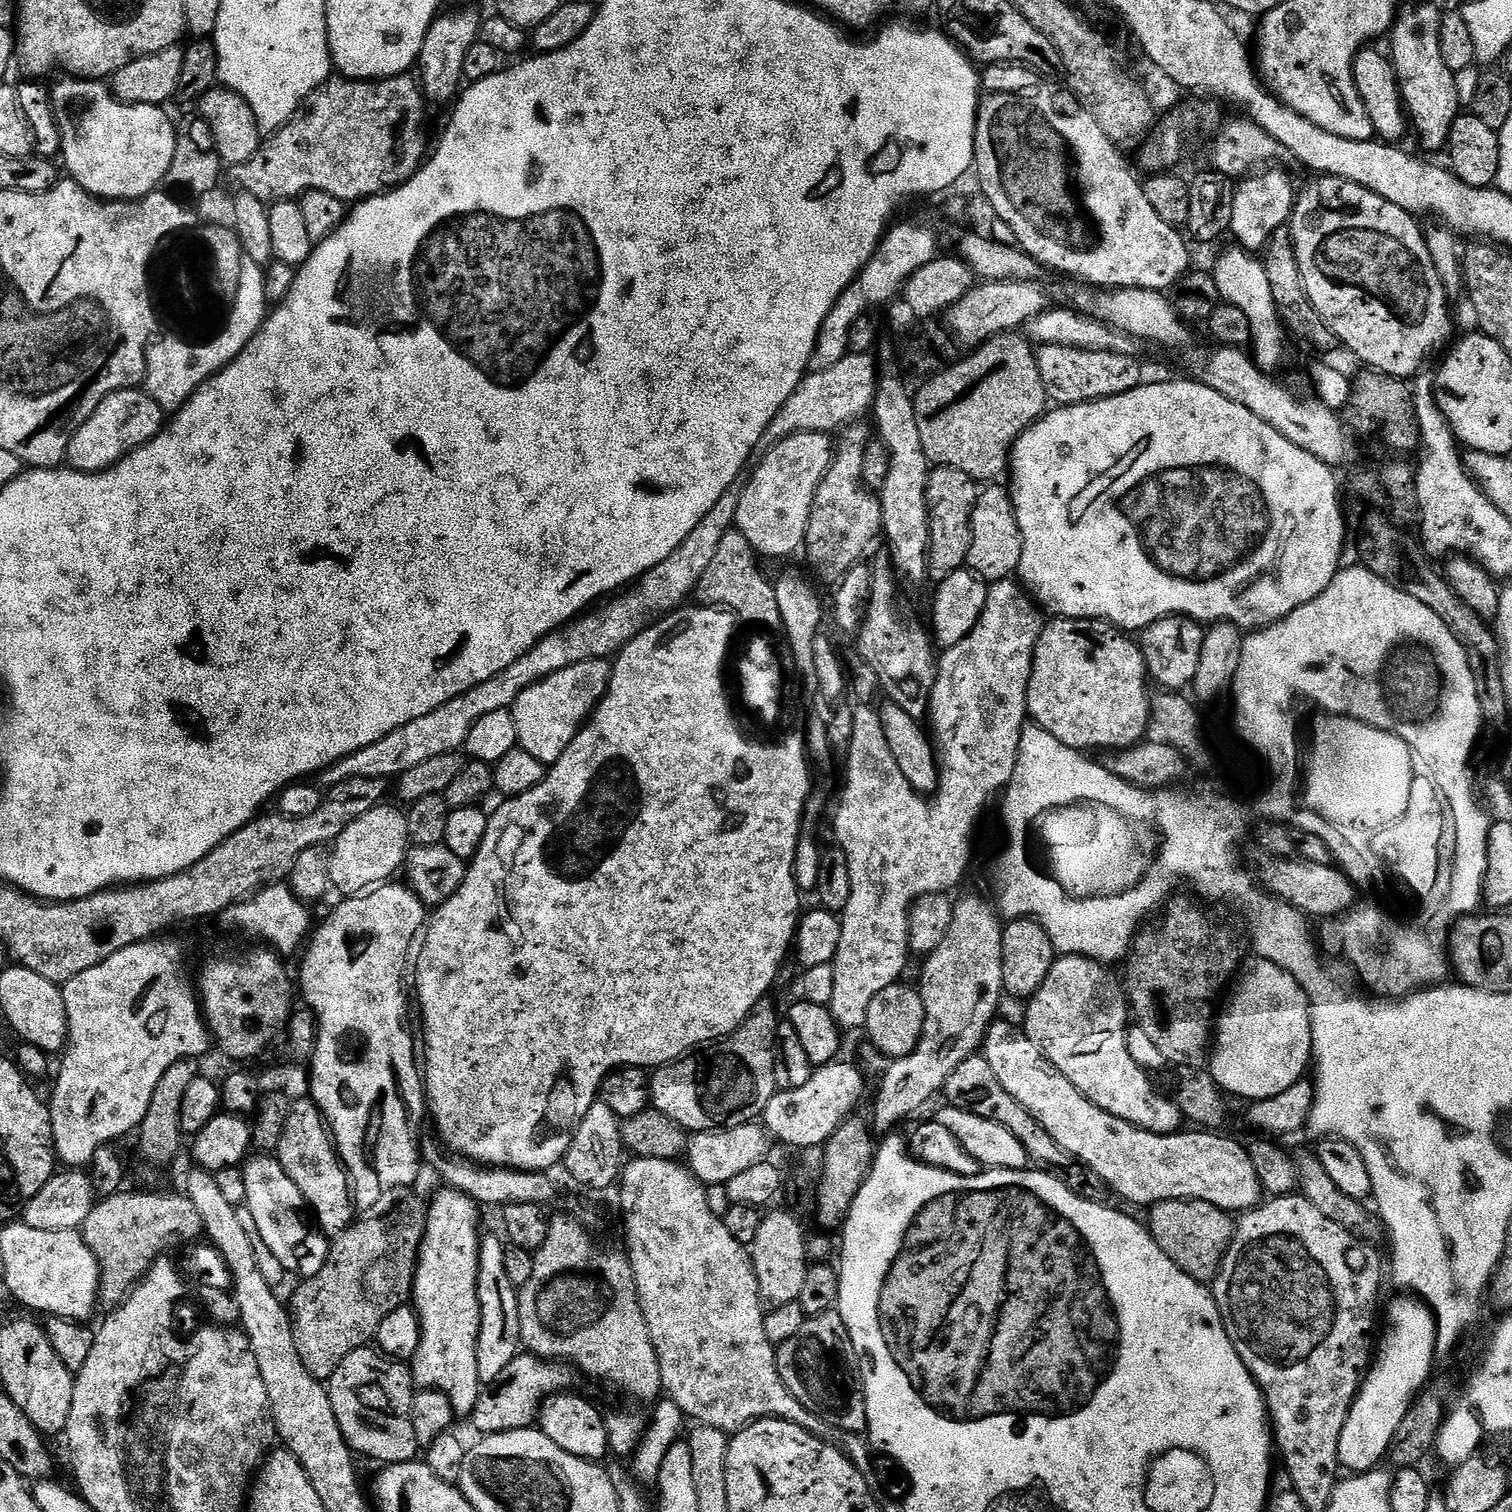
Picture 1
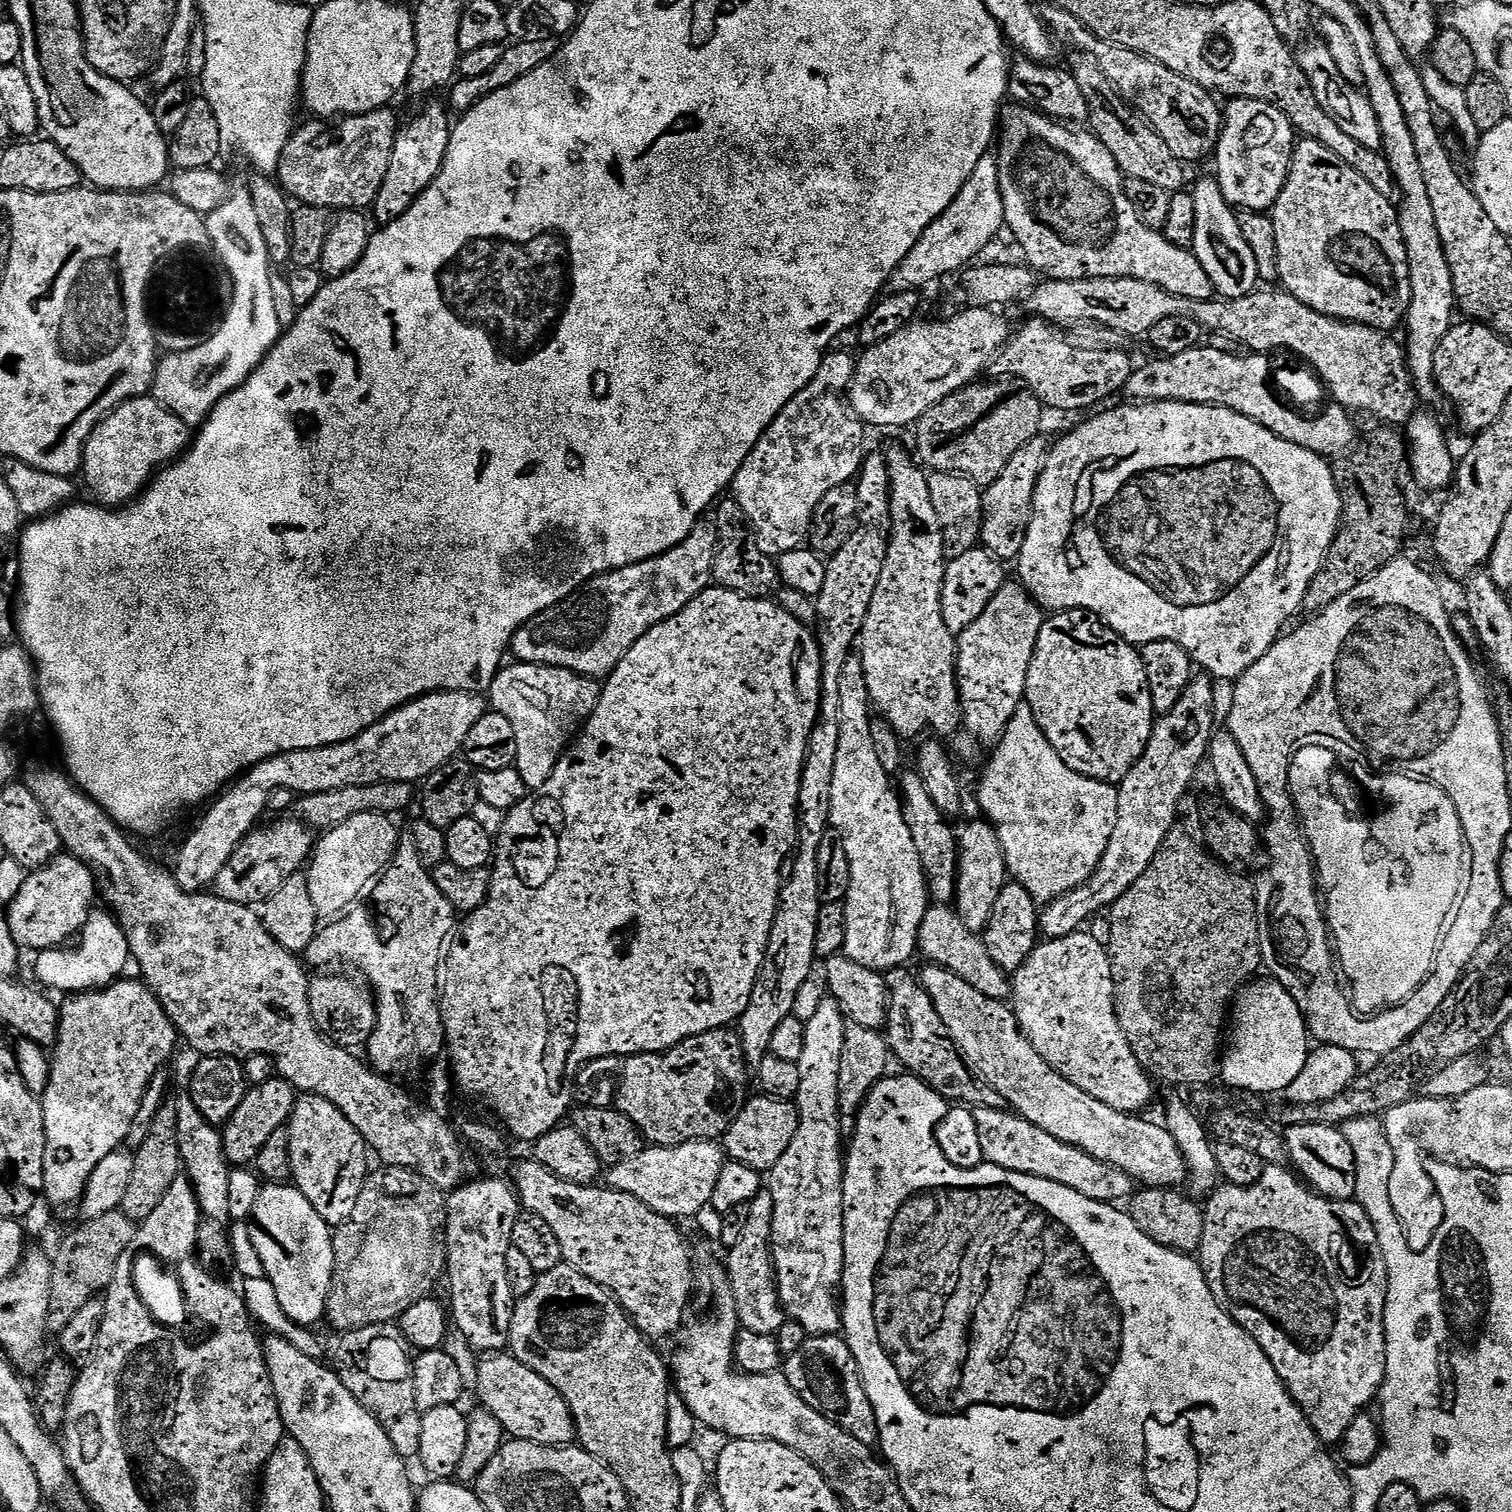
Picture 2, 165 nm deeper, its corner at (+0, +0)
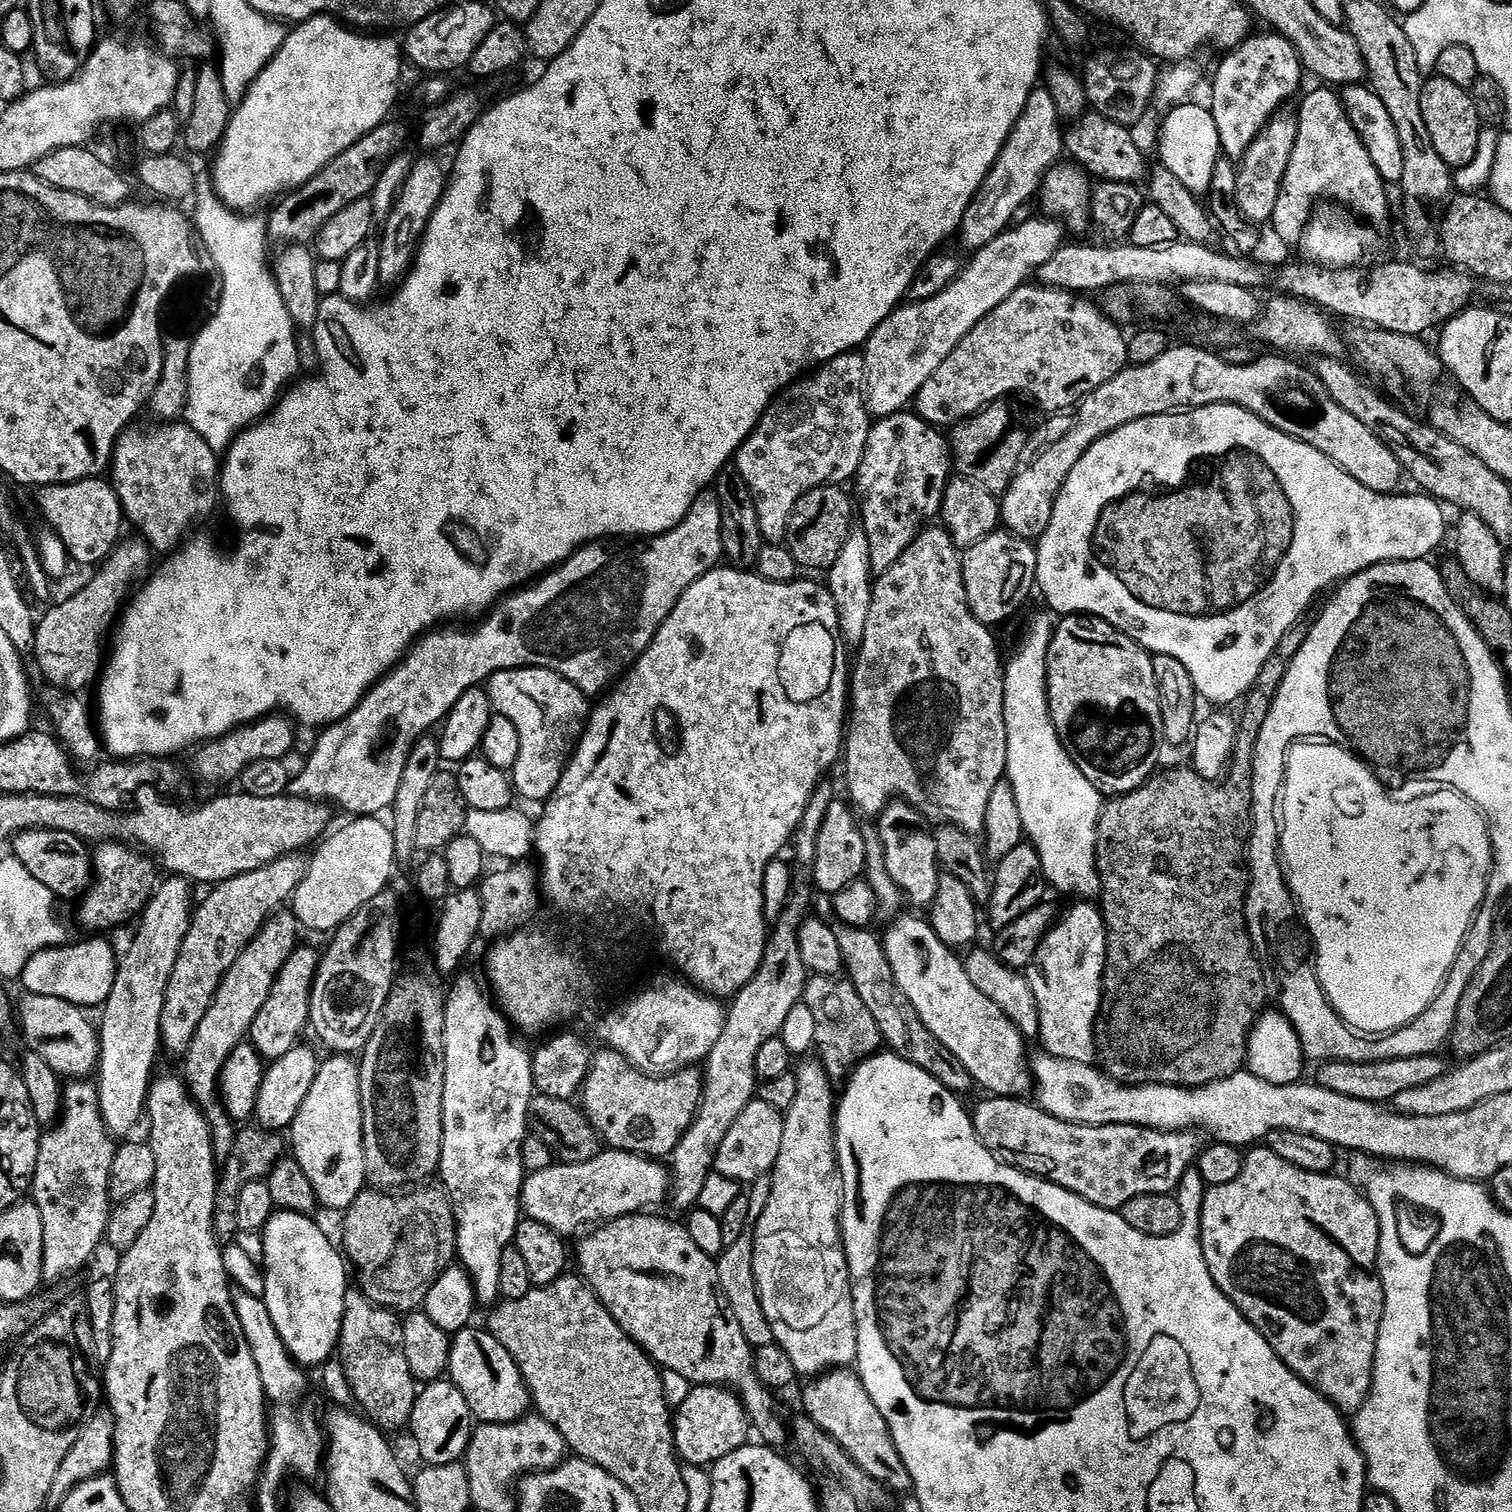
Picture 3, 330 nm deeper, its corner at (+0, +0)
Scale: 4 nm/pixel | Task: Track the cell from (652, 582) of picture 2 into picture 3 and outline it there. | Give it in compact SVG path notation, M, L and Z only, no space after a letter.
M705 490L700 493L700 497L694 502L694 506L690 506L690 510L686 514L686 518L678 526L674 526L668 532L663 532L661 536L649 536L640 538L635 541L636 544L632 548L632 552L624 552L624 548L620 542L597 542L595 544L585 544L579 548L574 555L566 562L562 562L552 571L544 573L535 582L503 597L479 621L481 622L477 628L456 628L460 626L440 626L435 630L429 630L404 653L403 660L384 677L380 683L368 689L368 692L362 698L362 702L354 709L346 718L342 718L337 724L329 724L319 733L320 736L316 740L316 745L312 748L312 753L308 756L308 761L304 764L304 772L300 772L291 777L290 792L293 796L301 796L307 800L323 800L329 805L341 808L344 812L352 812L353 817L375 816L387 813L392 807L394 798L398 798L398 786L402 783L402 770L406 770L406 762L412 753L412 747L415 746L417 740L421 736L431 733L432 727L443 725L448 719L448 715L452 712L452 708L462 698L462 694L466 694L472 688L479 688L496 672L505 672L511 668L545 668L554 674L558 674L562 678L569 680L577 690L583 692L589 698L599 697L601 694L607 693L627 673L628 669L636 663L637 658L649 648L653 638L658 634L660 624L666 622L666 618L674 610L674 606L682 598L682 594L694 582L698 582L698 578L702 578L711 572L713 568L721 563L724 555L724 547L722 546L722 506L720 500L716 496L715 491Z

